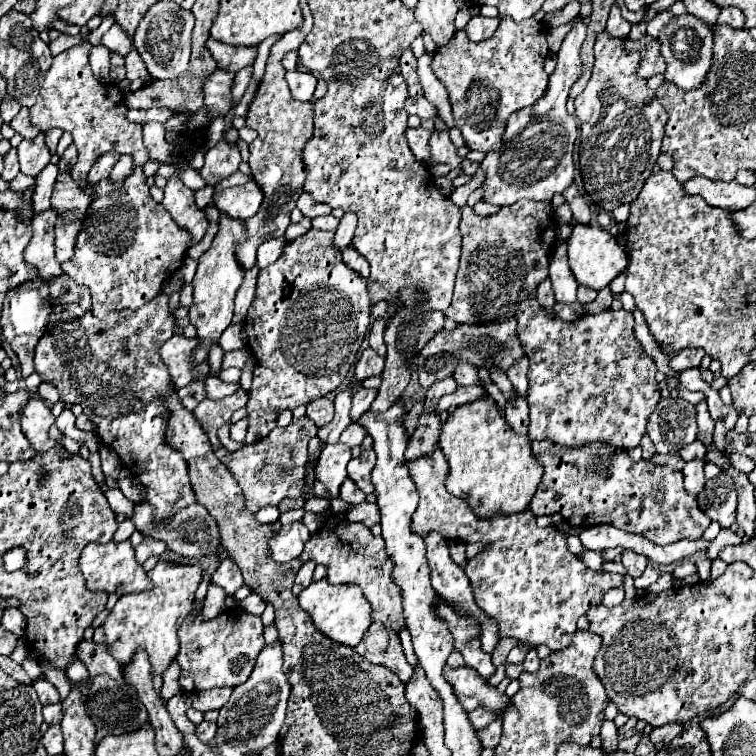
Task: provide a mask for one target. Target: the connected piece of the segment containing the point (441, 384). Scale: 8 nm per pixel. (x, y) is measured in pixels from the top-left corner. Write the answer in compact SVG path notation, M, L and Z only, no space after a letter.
M451 376L451 378L445 378L445 380L439 380L439 382L435 382L435 384L427 390L425 402L433 404L433 402L437 402L437 398L441 398L441 396L445 396L445 394L455 392L455 388L457 388L457 382L453 380L453 376Z

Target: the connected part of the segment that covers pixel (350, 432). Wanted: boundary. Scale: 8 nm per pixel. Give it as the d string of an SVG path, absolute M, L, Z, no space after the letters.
M351 422L351 426L347 426L345 432L341 434L341 442L347 444L347 446L357 446L357 444L363 442L363 436L365 436L365 428Z

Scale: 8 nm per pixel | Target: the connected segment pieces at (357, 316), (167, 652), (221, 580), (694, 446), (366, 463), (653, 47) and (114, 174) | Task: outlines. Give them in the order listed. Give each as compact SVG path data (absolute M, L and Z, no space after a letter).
M311 228L307 234L289 242L283 248L283 254L271 266L259 272L257 292L243 324L247 346L253 352L257 364L253 372L249 402L245 406L249 418L245 444L265 438L269 430L277 426L275 420L279 410L293 410L295 406L325 396L343 384L367 334L369 316L367 280L363 280L359 274L353 274L353 270L343 264L339 250L333 248L333 232Z
M159 562L149 572L149 578L153 582L153 588L147 592L133 592L133 594L121 596L101 628L105 632L107 652L117 662L127 666L133 660L133 654L137 652L137 648L143 648L149 654L153 672L161 676L177 656L177 650L179 650L177 630L183 618L193 608L195 590L201 582L201 566L199 564L177 566L169 562Z
M225 558L215 570L211 582L219 584L227 594L235 594L243 586L243 578L237 562L233 562L233 558Z
M695 440L695 442L691 442L689 446L685 446L681 452L679 452L679 456L685 460L685 462L689 462L689 460L697 460L697 458L701 458L701 460L705 460L705 446L703 446L703 442L699 442L699 440Z
M373 449L361 452L361 456L353 458L347 466L349 478L365 492L365 494L373 494L373 486L369 482L369 474L376 461L376 454Z
M645 34L641 40L623 38L623 42L625 42L625 50L641 54L641 62L637 68L641 78L651 78L655 74L665 72L665 60L661 58L661 42L657 38L649 38Z
M121 155L118 162L110 173L110 180L117 186L121 184L126 178L129 178L129 174L133 174L133 158L129 155Z

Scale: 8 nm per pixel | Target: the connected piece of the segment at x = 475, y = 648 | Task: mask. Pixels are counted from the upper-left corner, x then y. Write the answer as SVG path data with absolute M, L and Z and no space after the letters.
M479 640L469 642L469 644L461 650L461 654L463 654L463 658L465 658L465 664L467 664L469 668L477 670L483 678L493 676L495 664L491 662L491 654L487 654L487 652L481 650L481 642L479 642Z

